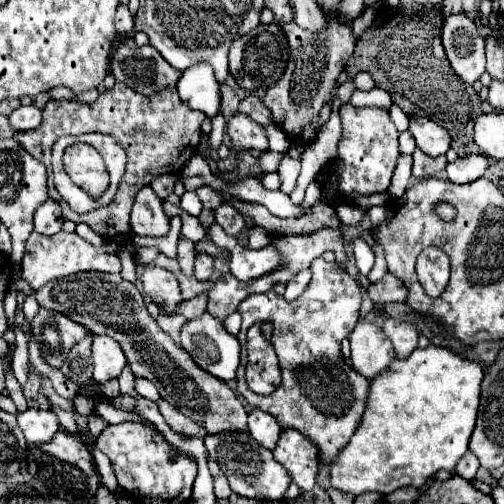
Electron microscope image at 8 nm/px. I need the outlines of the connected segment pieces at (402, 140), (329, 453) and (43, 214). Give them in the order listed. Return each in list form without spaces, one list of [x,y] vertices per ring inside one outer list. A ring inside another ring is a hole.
[[[409,130],[399,134],[399,150],[401,150],[401,154],[411,154],[415,150],[415,140],[411,138]]]
[[[317,258],[311,264],[311,282],[295,302],[287,302],[273,290],[263,294],[251,294],[239,304],[243,318],[241,332],[237,336],[241,344],[241,366],[237,370],[237,390],[255,408],[269,412],[283,428],[295,428],[307,436],[321,454],[321,460],[331,460],[355,434],[361,414],[367,404],[369,380],[357,374],[341,356],[341,342],[349,336],[359,320],[361,288],[343,268],[335,262],[329,264]],[[257,322],[271,322],[271,344],[279,358],[281,384],[273,394],[261,396],[247,388],[245,382],[245,336]]]
[[[53,200],[43,202],[37,212],[35,212],[35,232],[53,236],[63,228],[63,216],[61,216],[61,206]]]

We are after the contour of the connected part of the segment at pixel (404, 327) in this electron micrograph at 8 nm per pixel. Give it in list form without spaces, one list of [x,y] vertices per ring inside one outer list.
[[[387,318],[383,324],[383,332],[391,338],[397,358],[407,358],[417,348],[417,328],[409,322],[403,322],[401,318]]]

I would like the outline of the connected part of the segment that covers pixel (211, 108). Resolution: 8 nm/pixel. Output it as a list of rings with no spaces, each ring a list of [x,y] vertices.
[[[195,64],[187,68],[177,82],[177,92],[191,110],[203,112],[209,120],[219,114],[221,88],[211,66]]]

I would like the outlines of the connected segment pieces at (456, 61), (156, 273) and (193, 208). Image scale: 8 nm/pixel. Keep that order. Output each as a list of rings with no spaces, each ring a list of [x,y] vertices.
[[[451,14],[443,24],[443,48],[453,70],[469,84],[485,72],[485,38],[467,14]]]
[[[147,268],[141,276],[143,290],[145,294],[165,310],[167,316],[177,314],[177,306],[183,302],[181,292],[179,292],[179,282],[177,278],[163,268]]]
[[[185,191],[180,197],[180,206],[190,215],[198,217],[203,205],[194,191]]]

